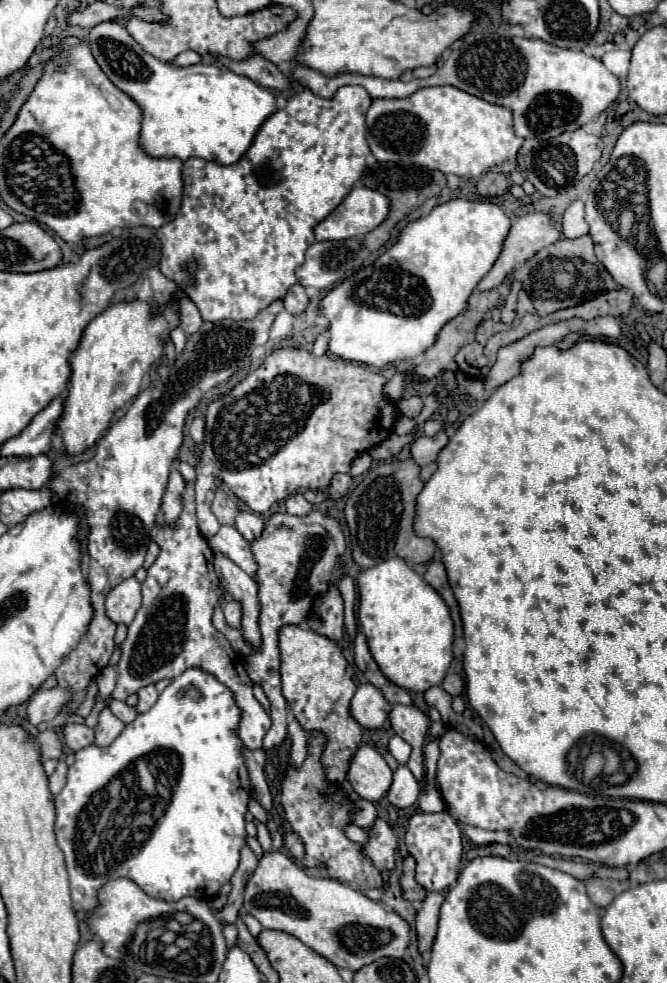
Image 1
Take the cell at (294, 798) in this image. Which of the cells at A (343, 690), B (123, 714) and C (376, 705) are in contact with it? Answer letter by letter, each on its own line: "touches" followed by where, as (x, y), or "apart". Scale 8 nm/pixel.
A: touches (322, 754)
B: apart
C: apart

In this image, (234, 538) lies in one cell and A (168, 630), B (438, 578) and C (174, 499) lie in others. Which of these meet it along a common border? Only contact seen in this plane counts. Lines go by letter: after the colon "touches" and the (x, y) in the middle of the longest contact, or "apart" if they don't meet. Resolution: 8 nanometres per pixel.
A: touches (210, 546)
B: apart
C: apart

